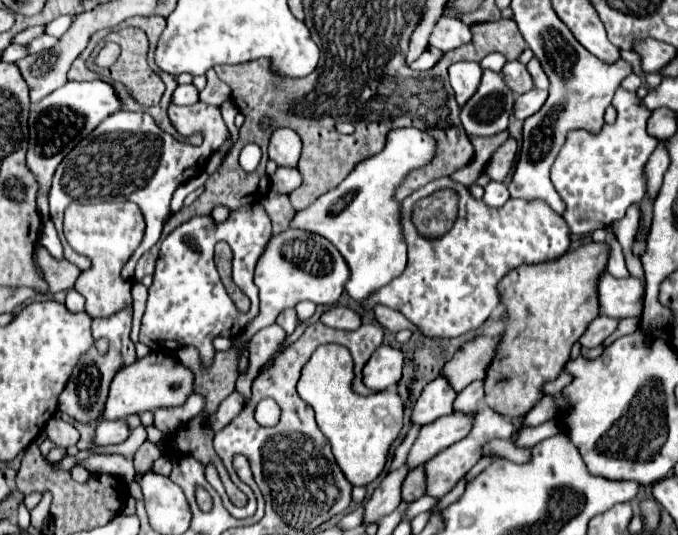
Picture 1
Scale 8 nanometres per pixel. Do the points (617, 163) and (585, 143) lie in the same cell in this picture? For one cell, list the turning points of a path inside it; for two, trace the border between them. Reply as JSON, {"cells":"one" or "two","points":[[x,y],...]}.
{"cells":"one","points":[[613,157],[606,144]]}

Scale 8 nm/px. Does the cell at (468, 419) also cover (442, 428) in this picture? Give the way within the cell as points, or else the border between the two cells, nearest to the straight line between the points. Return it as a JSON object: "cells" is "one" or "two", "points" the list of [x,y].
{"cells":"one","points":[[455,423]]}

